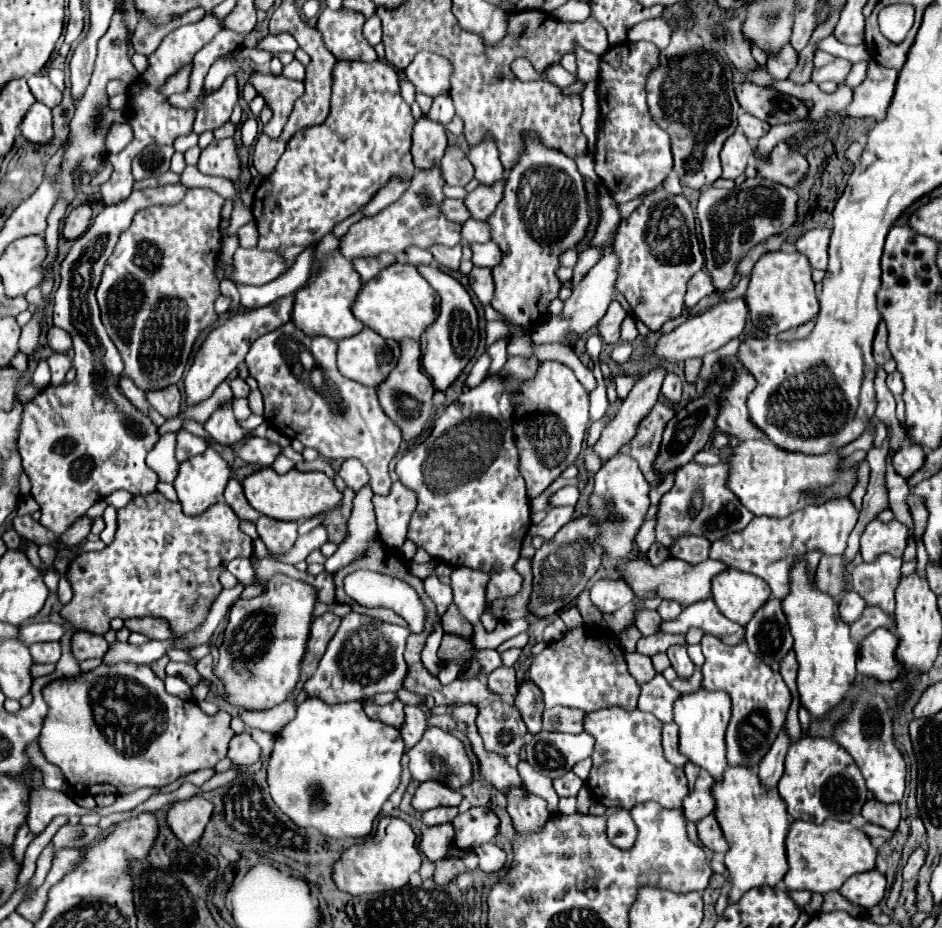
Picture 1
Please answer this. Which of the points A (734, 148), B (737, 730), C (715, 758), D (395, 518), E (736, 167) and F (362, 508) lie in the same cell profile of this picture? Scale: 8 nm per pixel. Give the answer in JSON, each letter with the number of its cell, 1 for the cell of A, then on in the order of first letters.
{"A":1,"B":2,"C":3,"D":4,"E":1,"F":5}

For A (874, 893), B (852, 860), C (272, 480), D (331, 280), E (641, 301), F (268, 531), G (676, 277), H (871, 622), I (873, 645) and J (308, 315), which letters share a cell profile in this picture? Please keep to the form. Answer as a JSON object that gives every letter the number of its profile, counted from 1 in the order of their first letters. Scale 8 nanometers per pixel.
{"A":1,"B":2,"C":3,"D":4,"E":5,"F":6,"G":5,"H":7,"I":8,"J":4}

